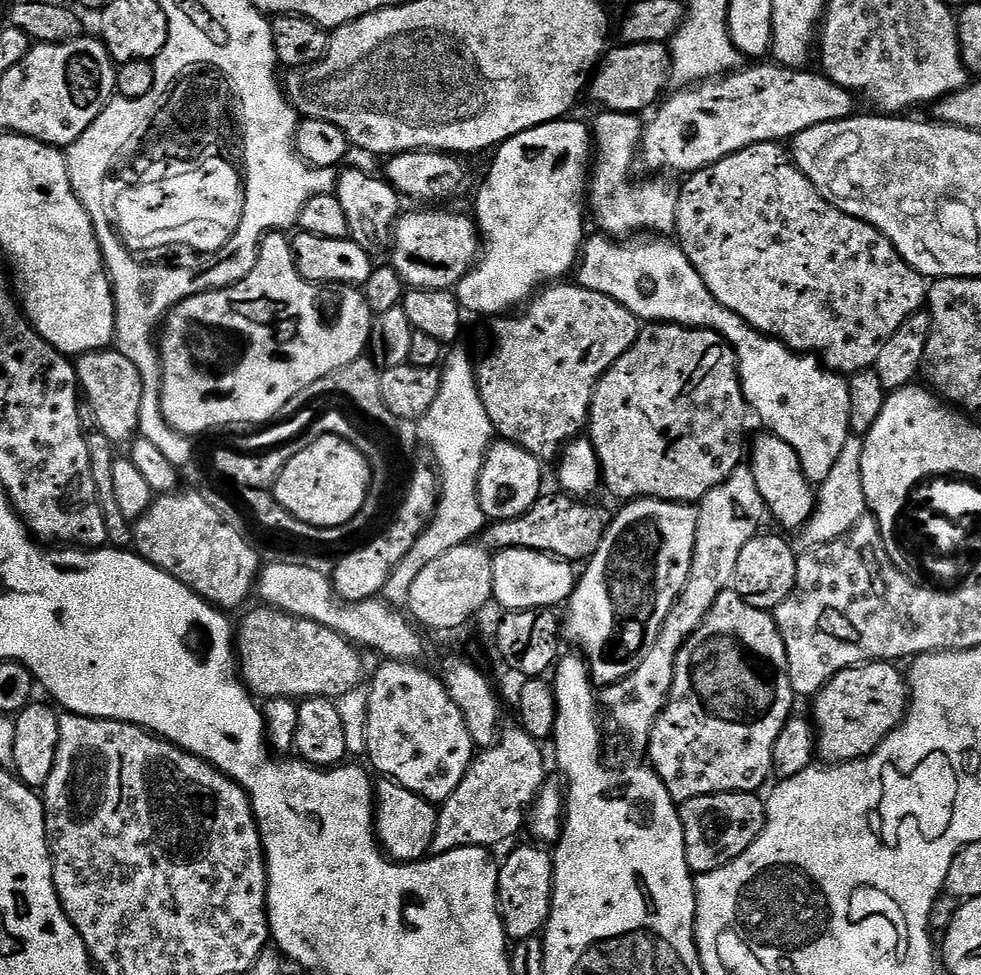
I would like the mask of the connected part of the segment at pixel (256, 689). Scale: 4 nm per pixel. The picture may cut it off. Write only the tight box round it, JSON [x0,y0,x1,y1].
[234,607,364,701]

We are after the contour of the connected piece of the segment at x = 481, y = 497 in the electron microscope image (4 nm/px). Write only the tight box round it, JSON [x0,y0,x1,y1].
[478,439,544,520]

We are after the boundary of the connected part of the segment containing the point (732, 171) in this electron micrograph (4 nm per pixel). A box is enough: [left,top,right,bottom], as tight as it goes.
[675,143,929,374]

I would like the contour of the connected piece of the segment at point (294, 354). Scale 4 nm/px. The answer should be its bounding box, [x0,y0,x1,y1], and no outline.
[158,230,374,438]

